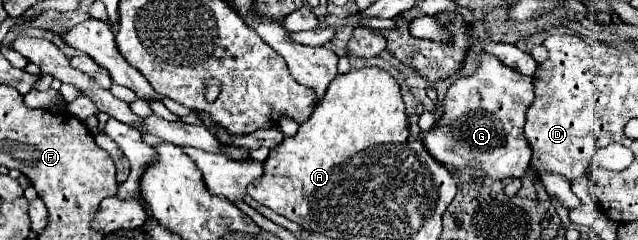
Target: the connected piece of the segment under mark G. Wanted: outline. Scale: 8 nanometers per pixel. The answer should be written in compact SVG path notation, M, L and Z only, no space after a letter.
M482 52L476 64L474 74L454 80L446 90L444 114L438 126L424 134L422 144L442 166L482 170L494 180L520 178L532 158L524 138L524 112L534 100L532 78L508 68L488 52Z

